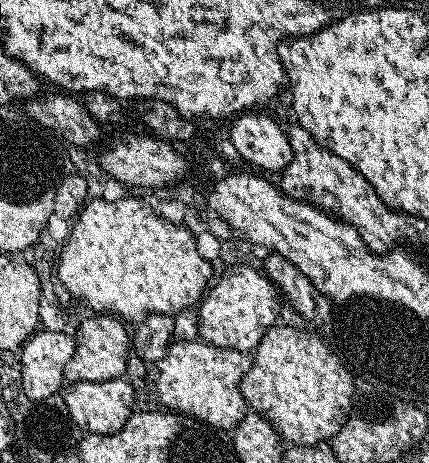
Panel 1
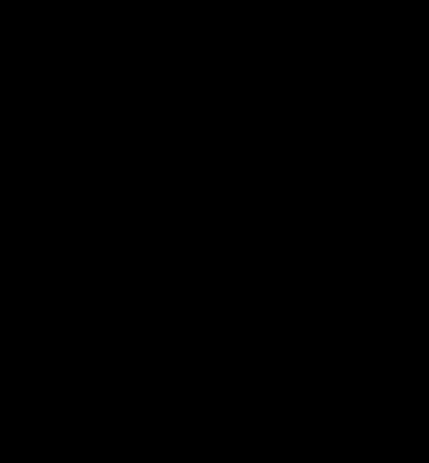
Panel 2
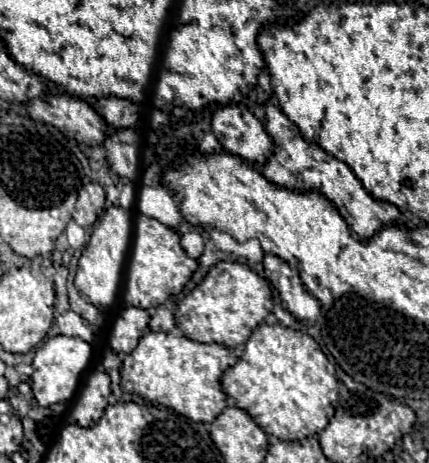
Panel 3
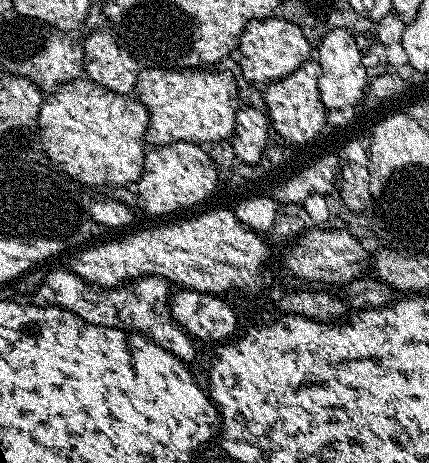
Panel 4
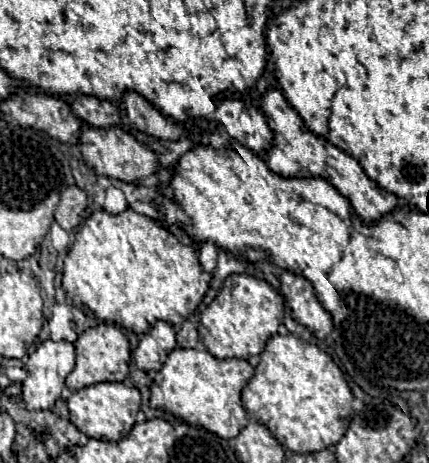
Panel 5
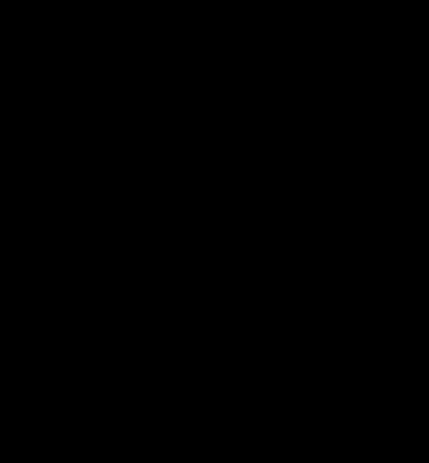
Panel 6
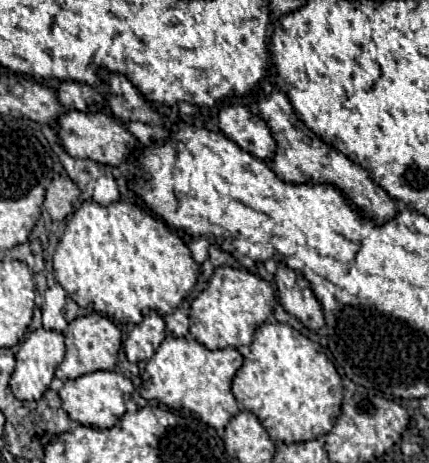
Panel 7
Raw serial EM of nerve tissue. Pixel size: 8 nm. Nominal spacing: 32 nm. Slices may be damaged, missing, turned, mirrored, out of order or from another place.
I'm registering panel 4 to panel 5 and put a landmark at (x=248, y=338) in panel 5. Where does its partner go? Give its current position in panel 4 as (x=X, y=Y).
(x=163, y=167)

